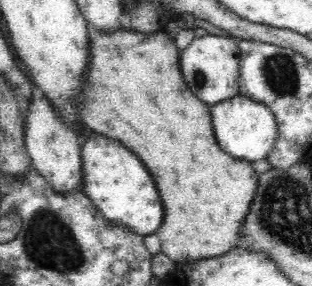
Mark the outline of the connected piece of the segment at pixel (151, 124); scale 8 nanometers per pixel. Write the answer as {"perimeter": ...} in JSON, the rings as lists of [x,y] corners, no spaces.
{"perimeter":[[[121,29],[121,31],[107,33],[107,35],[91,30],[88,37],[90,38],[91,59],[89,59],[89,67],[85,73],[85,91],[79,99],[81,116],[86,124],[91,126],[93,132],[99,132],[105,137],[113,137],[113,139],[121,141],[137,157],[143,157],[143,163],[147,165],[147,169],[151,169],[151,177],[155,177],[155,183],[159,185],[159,193],[163,193],[163,205],[167,205],[167,217],[163,217],[162,228],[156,233],[161,241],[161,252],[177,264],[193,265],[203,260],[214,260],[217,257],[225,256],[231,252],[231,249],[238,248],[244,239],[244,226],[249,216],[250,205],[253,203],[255,192],[258,189],[258,174],[251,167],[251,162],[231,157],[230,154],[217,147],[218,142],[212,128],[209,104],[197,97],[187,87],[180,69],[180,50],[175,46],[174,38],[163,30],[144,34],[133,29]]]}

